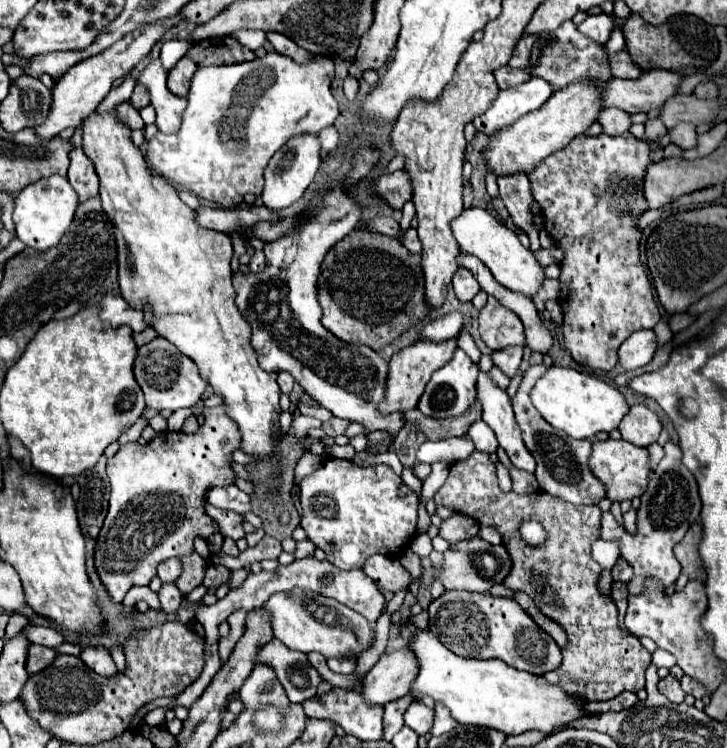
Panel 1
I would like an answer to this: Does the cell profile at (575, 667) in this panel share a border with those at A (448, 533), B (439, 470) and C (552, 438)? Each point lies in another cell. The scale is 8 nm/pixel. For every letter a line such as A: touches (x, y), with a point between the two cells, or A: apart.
A: touches (470, 516)
B: touches (444, 481)
C: touches (565, 500)

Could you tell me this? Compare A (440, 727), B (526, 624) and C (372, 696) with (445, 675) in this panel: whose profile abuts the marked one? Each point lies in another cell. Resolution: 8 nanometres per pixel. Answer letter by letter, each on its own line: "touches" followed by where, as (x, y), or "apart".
A: touches (449, 711)
B: touches (481, 659)
C: touches (419, 665)

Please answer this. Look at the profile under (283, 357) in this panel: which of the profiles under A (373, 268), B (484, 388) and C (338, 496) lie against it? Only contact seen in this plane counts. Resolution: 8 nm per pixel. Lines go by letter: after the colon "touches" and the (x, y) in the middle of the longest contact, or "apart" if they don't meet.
A: touches (321, 306)
B: apart
C: apart

